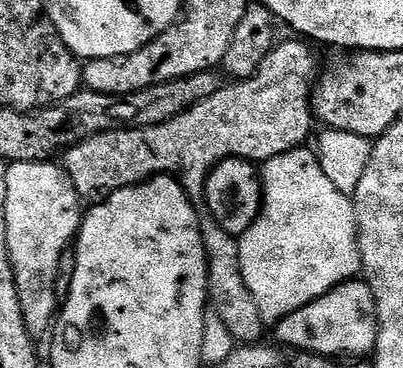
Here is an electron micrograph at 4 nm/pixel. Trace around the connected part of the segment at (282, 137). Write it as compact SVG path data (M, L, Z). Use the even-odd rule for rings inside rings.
M290 39L294 40L282 40L268 53L255 76L235 83L235 88L221 87L216 94L201 100L199 104L193 104L187 112L182 112L160 126L119 128L117 132L102 132L65 149L66 172L74 179L75 184L83 189L91 188L94 192L102 192L101 194L143 183L159 174L173 174L180 178L180 183L190 193L191 200L202 202L206 199L207 179L214 167L223 160L245 158L251 162L265 162L285 152L291 152L294 148L303 147L314 124L316 125L312 89L316 84L314 75L318 72L318 60L310 49L313 47L305 39Z

